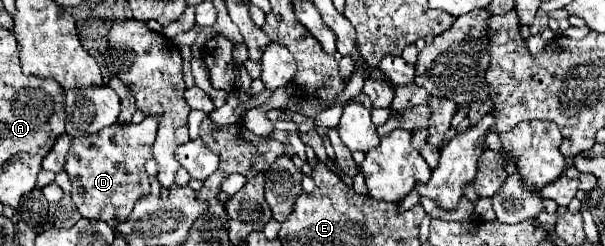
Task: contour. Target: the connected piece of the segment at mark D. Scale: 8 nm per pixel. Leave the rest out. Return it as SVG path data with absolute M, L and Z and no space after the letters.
M149 115L137 125L111 125L103 127L95 135L73 139L73 145L67 153L65 171L69 173L73 185L71 197L83 217L103 219L111 227L117 227L127 221L133 205L143 195L149 195L145 161L151 159L151 145L155 141L159 121L159 115Z

